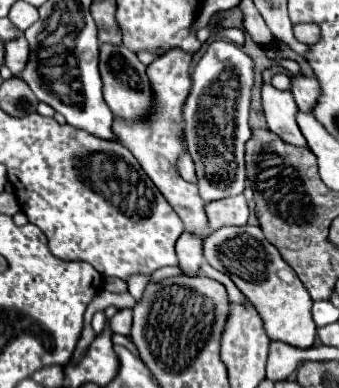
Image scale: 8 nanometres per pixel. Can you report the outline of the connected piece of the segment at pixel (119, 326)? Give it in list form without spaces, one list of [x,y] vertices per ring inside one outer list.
[[[121,309],[117,311],[111,319],[109,319],[109,329],[111,333],[119,333],[119,335],[129,335],[131,331],[131,309]]]

